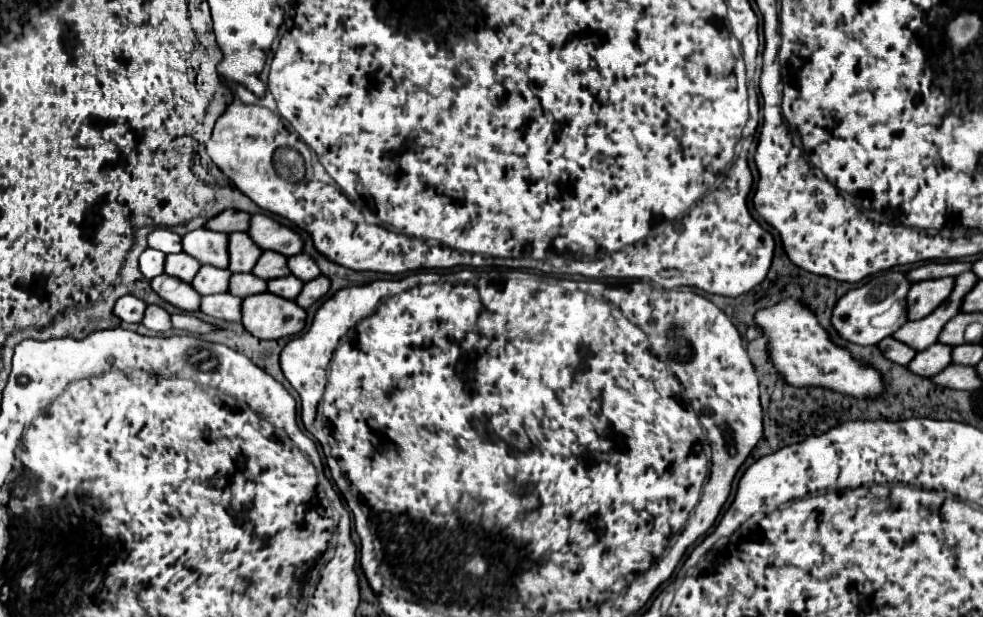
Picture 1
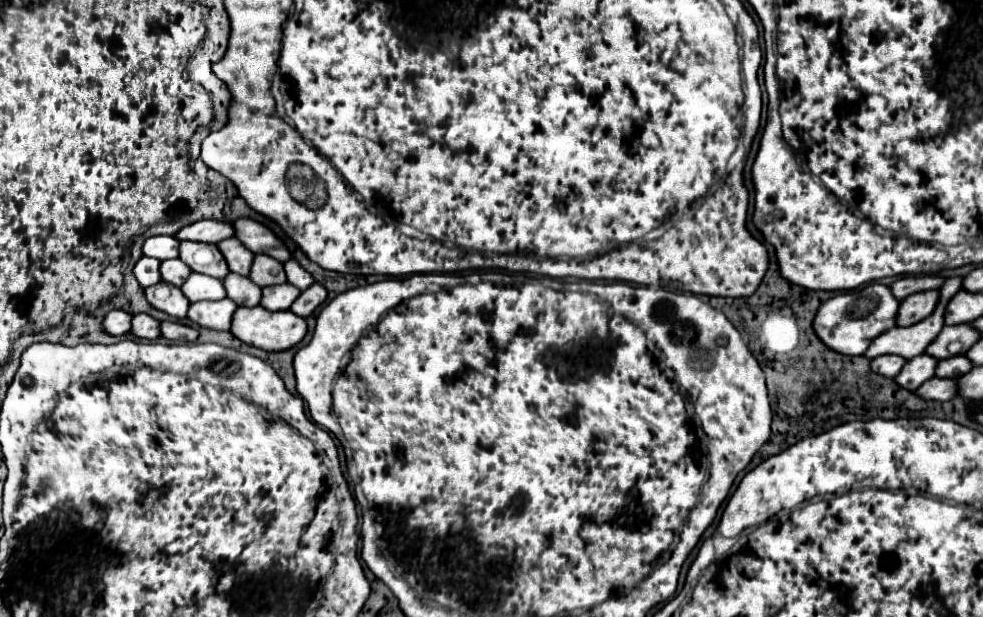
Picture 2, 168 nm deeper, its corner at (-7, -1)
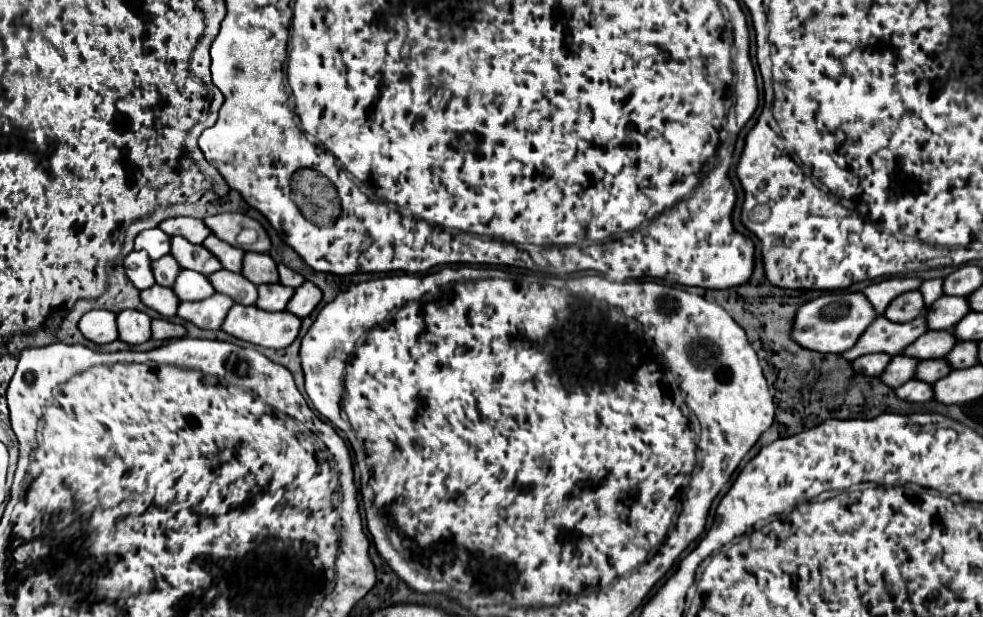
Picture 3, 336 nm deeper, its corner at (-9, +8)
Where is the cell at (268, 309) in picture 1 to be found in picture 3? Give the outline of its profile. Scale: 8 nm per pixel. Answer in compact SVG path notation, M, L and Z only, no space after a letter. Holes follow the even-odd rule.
M233 304L223 326L227 334L265 348L287 348L299 334L301 320L287 310L267 312L257 306Z

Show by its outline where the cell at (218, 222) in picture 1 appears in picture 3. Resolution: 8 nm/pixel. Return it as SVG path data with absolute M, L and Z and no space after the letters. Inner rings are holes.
M169 218L163 220L159 228L169 236L183 236L193 244L201 244L211 234L211 230L199 218Z

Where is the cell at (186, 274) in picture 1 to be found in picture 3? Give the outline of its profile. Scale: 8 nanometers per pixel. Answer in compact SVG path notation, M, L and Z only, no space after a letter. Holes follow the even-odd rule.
M171 254L155 260L151 266L153 266L155 282L161 284L161 286L169 286L169 288L171 288L171 284L175 284L175 276L181 270L179 264L177 264L177 260Z

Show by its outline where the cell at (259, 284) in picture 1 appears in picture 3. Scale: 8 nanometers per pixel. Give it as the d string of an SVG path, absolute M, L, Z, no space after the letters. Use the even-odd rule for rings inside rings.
M219 270L219 272L211 274L209 280L217 292L231 296L233 302L237 302L237 304L251 306L257 300L257 286L251 284L243 274Z

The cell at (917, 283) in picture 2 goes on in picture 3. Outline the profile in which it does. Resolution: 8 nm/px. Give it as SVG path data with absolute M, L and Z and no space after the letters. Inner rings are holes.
M895 276L895 278L885 278L881 282L875 282L863 290L863 294L869 298L869 302L875 306L879 314L889 306L893 298L907 290L917 290L923 284L921 278L911 278L911 276Z

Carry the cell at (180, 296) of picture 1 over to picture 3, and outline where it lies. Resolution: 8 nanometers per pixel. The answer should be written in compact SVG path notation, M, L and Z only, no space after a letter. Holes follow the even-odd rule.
M153 284L151 288L143 290L141 292L141 300L153 308L155 312L159 312L161 316L169 318L169 316L175 316L177 314L177 308L179 308L179 298L175 296L173 288L163 288L159 284Z

